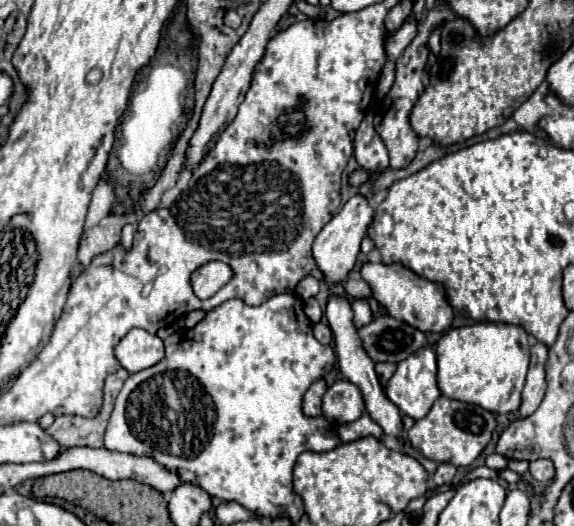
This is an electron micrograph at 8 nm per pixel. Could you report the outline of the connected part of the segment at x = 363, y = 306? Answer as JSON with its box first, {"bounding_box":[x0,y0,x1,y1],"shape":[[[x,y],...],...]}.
{"bounding_box":[352,300,372,328],"shape":[[[352,300],[352,310],[354,310],[354,324],[356,324],[356,328],[362,328],[364,324],[370,324],[372,312],[370,312],[366,300]]]}

